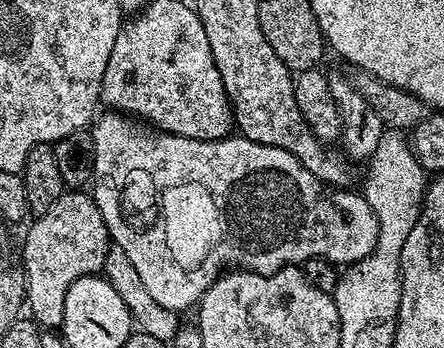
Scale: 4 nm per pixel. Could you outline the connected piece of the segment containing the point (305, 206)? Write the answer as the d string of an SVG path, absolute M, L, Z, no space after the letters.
M123 113L104 114L101 114L90 127L94 141L94 167L97 168L90 189L102 213L102 221L108 230L109 240L121 246L123 252L130 257L135 271L142 277L146 292L150 293L164 309L184 313L191 303L193 306L204 296L206 289L225 268L253 271L259 275L273 275L278 269L303 265L308 259L328 259L337 265L347 265L362 261L362 257L366 257L372 252L374 245L378 245L378 217L374 217L374 209L370 209L363 194L356 192L355 195L355 190L352 189L329 190L318 177L314 177L314 173L310 173L310 169L300 164L298 157L286 153L286 149L258 145L258 141L250 141L243 137L187 139L181 135L168 135L164 131L157 131Z

